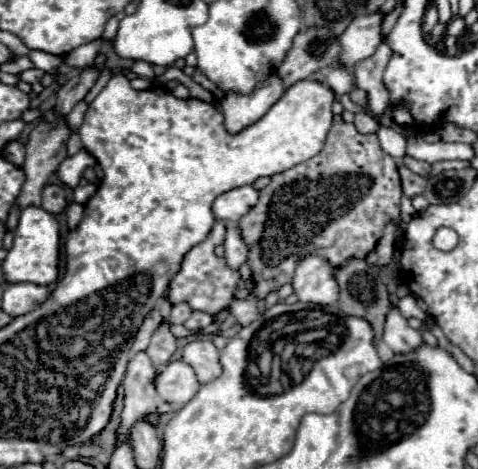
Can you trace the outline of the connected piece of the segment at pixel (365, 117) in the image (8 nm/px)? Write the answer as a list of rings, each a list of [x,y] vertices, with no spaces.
[[[365,111],[355,113],[353,125],[357,127],[359,133],[377,133],[377,129],[379,129],[379,123],[369,113],[365,113]]]

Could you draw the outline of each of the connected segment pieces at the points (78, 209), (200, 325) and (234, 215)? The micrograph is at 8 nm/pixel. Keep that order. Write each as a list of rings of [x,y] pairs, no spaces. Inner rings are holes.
[[[71,203],[71,205],[65,209],[65,213],[67,213],[67,223],[69,223],[69,229],[73,231],[73,229],[79,225],[81,217],[83,217],[83,207],[81,207],[79,203]]]
[[[193,311],[193,315],[183,323],[187,329],[205,329],[213,323],[213,317],[207,315],[207,313],[201,313],[201,311]]]
[[[253,185],[235,187],[215,199],[213,213],[217,219],[237,223],[257,201],[259,201],[259,191]]]

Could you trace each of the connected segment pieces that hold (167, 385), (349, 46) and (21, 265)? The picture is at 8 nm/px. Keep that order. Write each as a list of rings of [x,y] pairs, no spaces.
[[[169,361],[167,367],[163,367],[163,371],[157,375],[155,387],[163,401],[185,405],[193,399],[201,385],[195,377],[195,371],[191,371],[191,365],[185,361]]]
[[[381,11],[359,15],[357,19],[353,19],[347,31],[343,31],[343,35],[339,37],[343,47],[339,55],[339,63],[345,67],[351,67],[361,59],[371,57],[377,51],[377,47],[385,41],[383,21],[385,21],[385,15]]]
[[[25,207],[15,229],[13,247],[3,261],[3,271],[9,283],[37,283],[49,285],[59,277],[59,223],[43,207]]]

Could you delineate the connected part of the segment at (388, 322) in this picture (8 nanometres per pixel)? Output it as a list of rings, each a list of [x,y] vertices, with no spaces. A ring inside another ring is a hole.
[[[391,307],[387,313],[387,319],[385,319],[383,341],[395,353],[407,353],[421,343],[421,333],[407,325],[407,319],[401,315],[401,311],[397,307]]]

